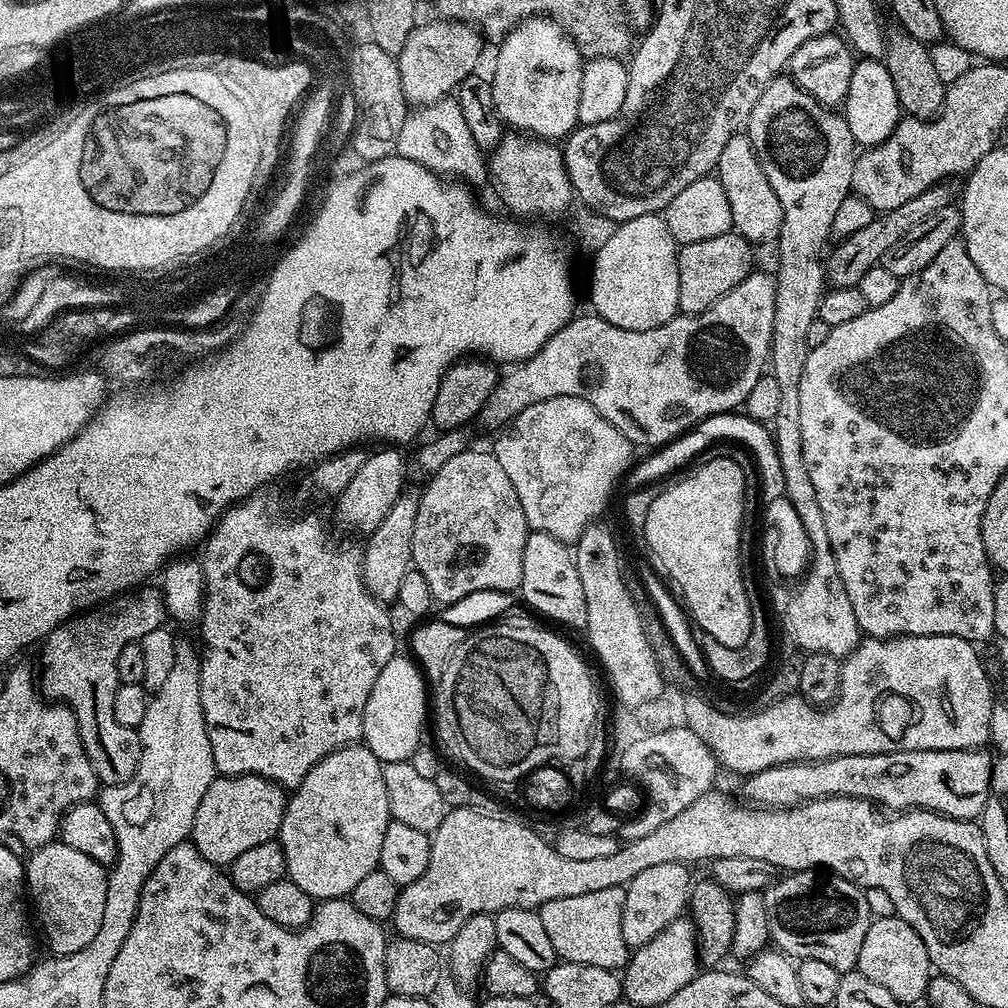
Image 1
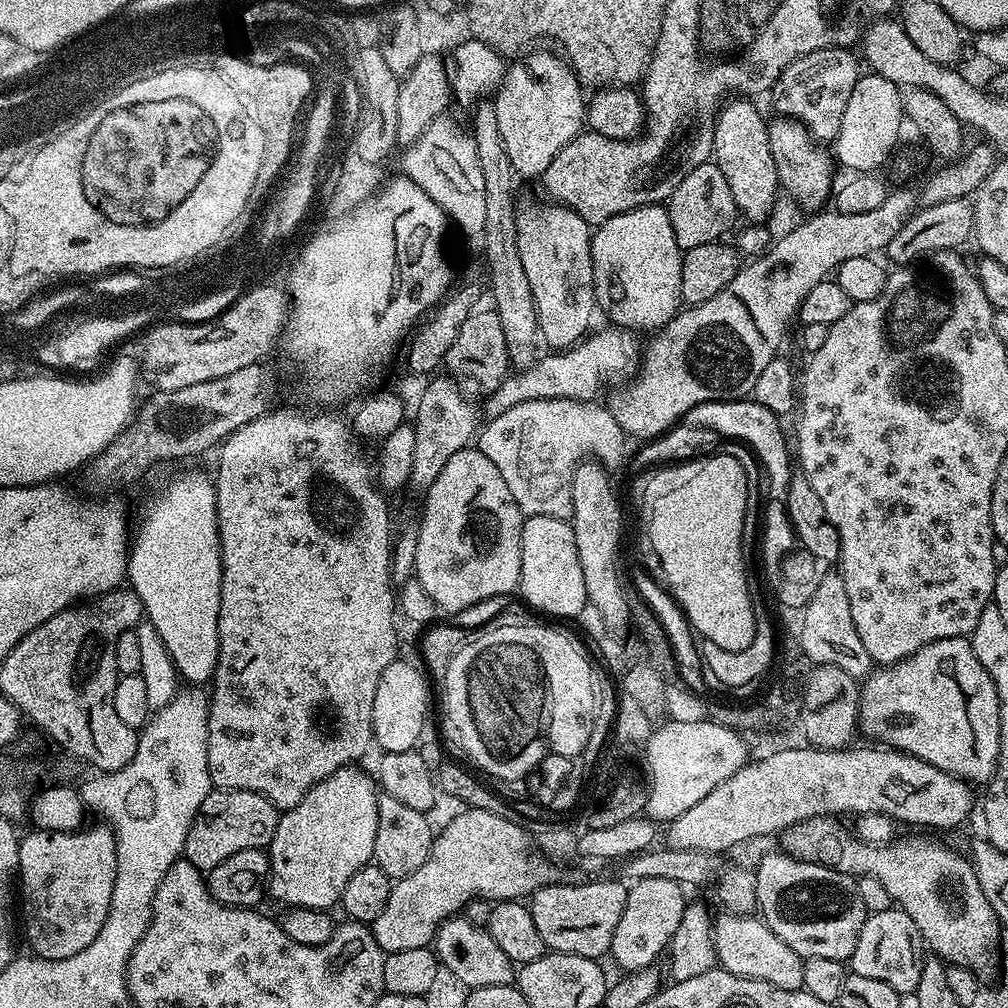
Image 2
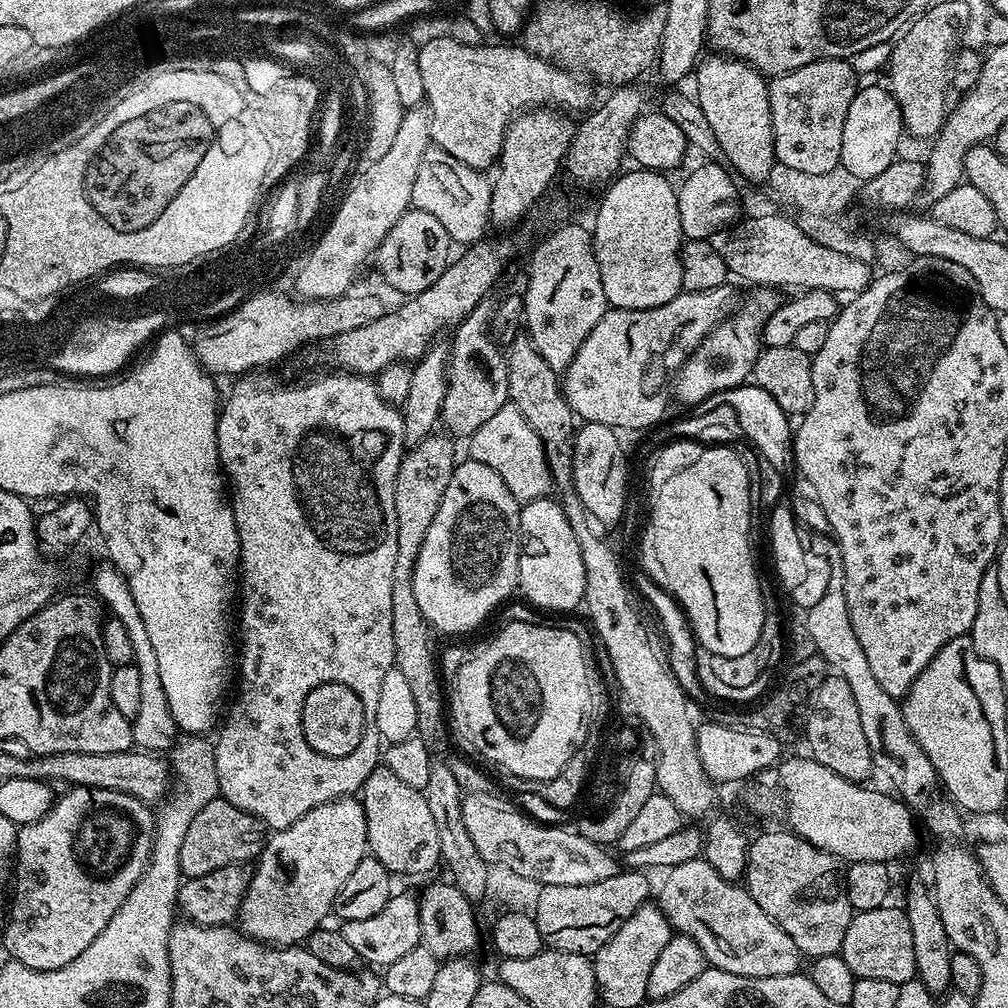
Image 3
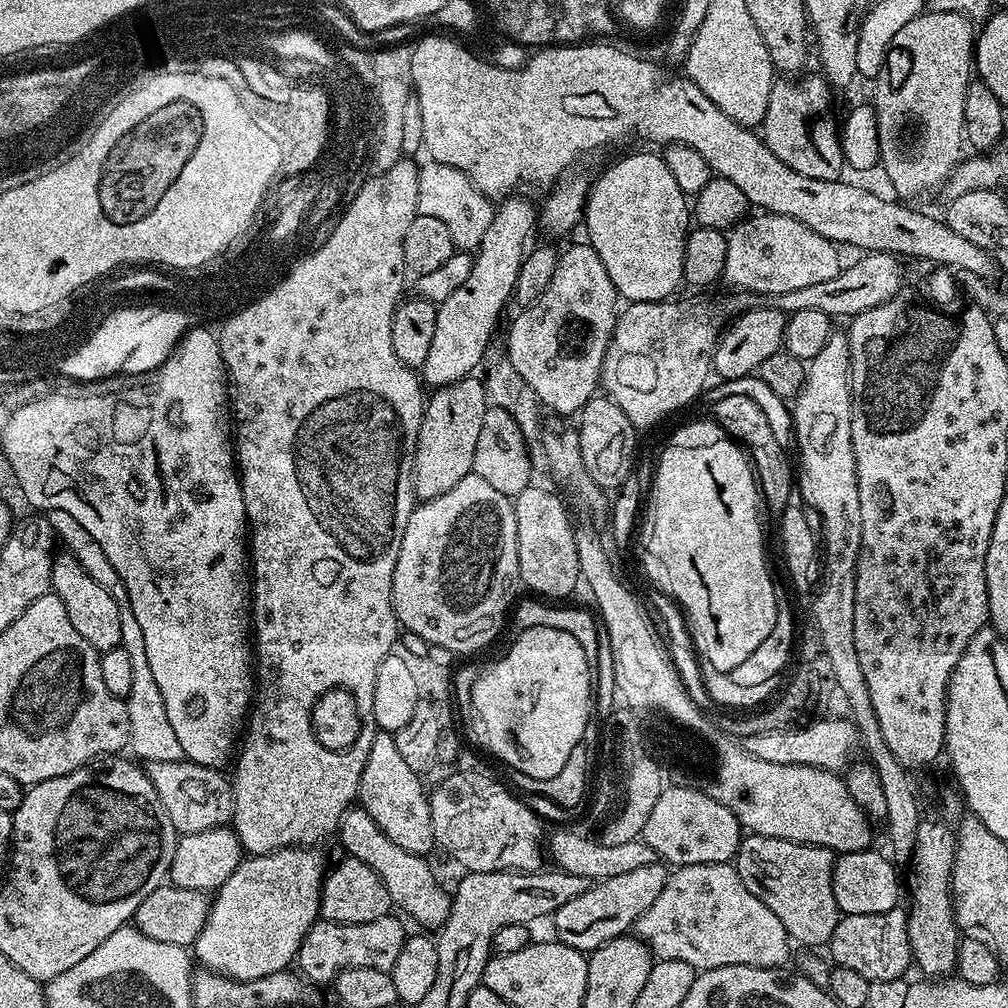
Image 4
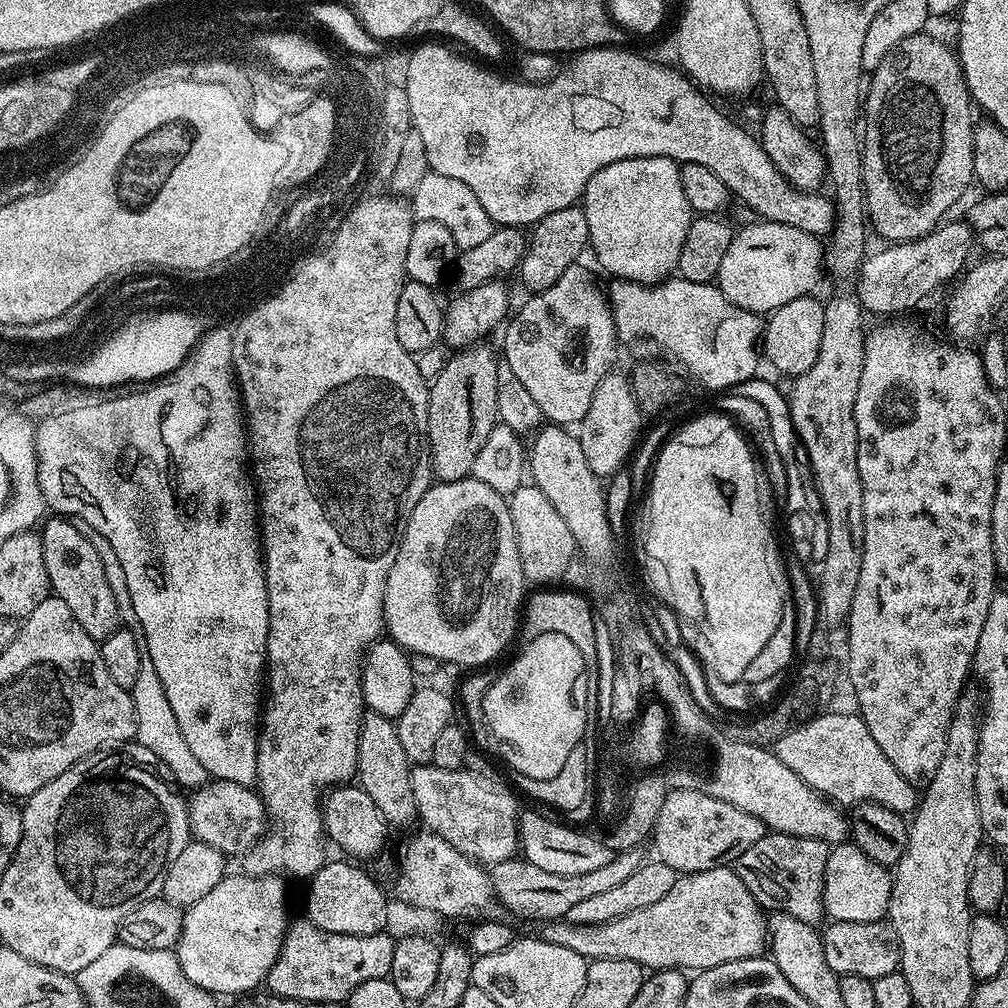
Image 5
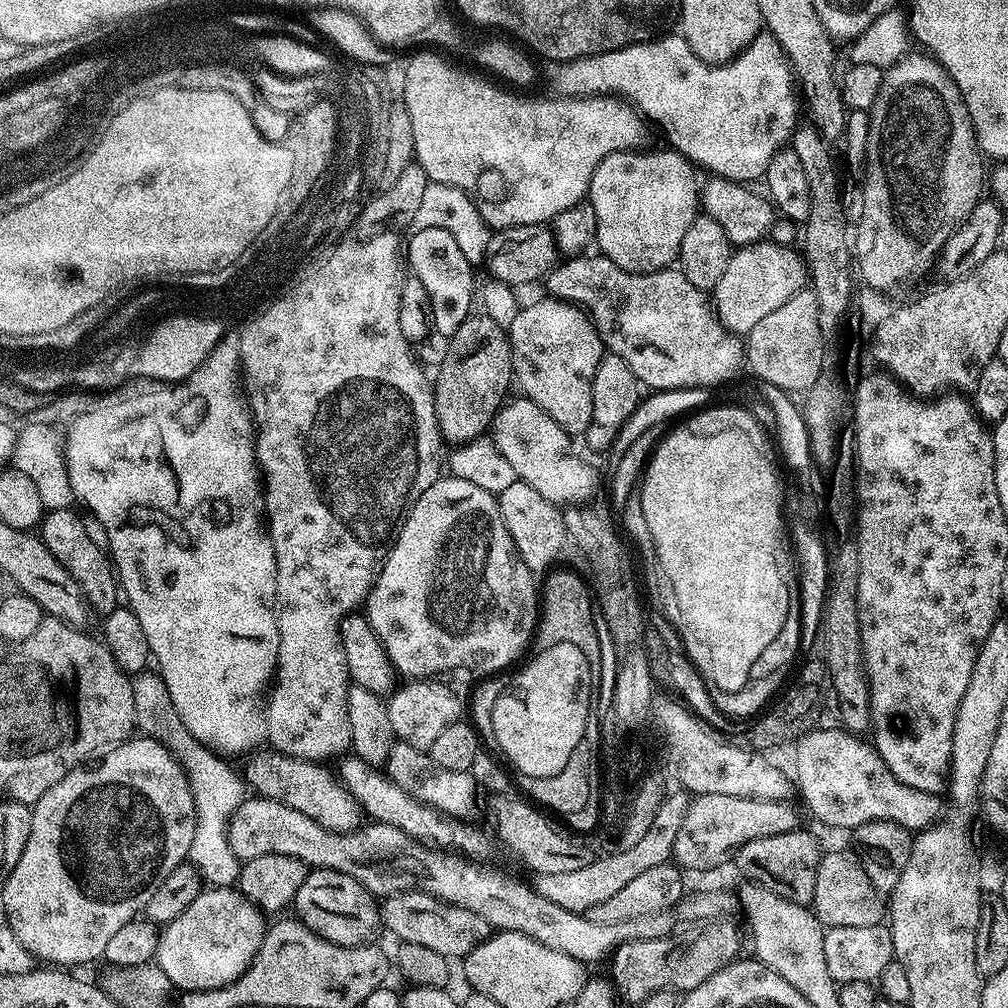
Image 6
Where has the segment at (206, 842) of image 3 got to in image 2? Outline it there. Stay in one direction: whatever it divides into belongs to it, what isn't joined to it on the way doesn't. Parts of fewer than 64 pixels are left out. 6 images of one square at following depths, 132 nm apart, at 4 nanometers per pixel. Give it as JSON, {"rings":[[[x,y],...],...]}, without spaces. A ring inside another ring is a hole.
{"rings":[[[222,788],[209,792],[186,834],[183,859],[207,874],[218,862],[238,854],[238,850],[267,849],[274,838],[281,813],[271,799],[250,790]]]}

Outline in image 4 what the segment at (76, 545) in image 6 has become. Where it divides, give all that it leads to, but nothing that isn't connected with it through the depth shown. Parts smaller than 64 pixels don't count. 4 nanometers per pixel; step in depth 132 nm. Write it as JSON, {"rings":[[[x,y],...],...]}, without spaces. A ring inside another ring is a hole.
{"rings":[[[68,550],[53,558],[51,591],[62,598],[62,606],[66,606],[66,614],[74,630],[78,630],[78,634],[82,634],[82,638],[86,638],[96,652],[109,652],[121,647],[122,621],[118,615],[118,602],[110,598],[110,590],[106,590],[106,586],[98,586],[98,582],[86,574],[82,562],[78,562],[78,558],[74,558]]]}

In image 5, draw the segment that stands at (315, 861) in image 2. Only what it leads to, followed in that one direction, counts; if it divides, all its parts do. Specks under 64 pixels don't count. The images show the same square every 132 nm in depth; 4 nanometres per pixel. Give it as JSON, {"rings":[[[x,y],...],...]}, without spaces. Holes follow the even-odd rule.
{"rings":[[[228,874],[210,894],[198,898],[184,912],[180,939],[174,949],[182,974],[194,986],[221,997],[239,997],[251,993],[248,991],[259,984],[261,987],[280,953],[290,923],[289,917],[284,917],[284,884],[279,876]]]}

